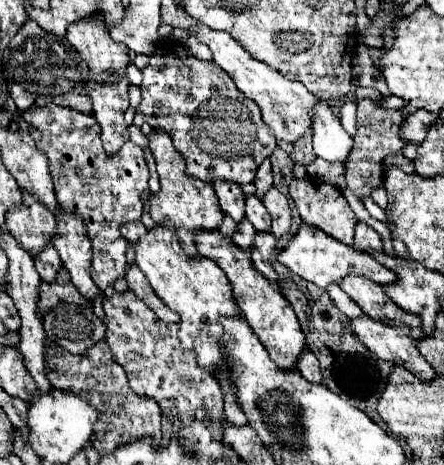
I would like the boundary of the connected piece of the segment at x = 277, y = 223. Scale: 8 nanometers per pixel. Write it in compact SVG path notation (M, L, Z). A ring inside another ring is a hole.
M273 186L271 191L263 197L263 205L265 205L267 211L271 213L271 217L273 217L271 233L273 233L277 239L281 239L283 235L289 233L291 221L293 221L287 197Z

